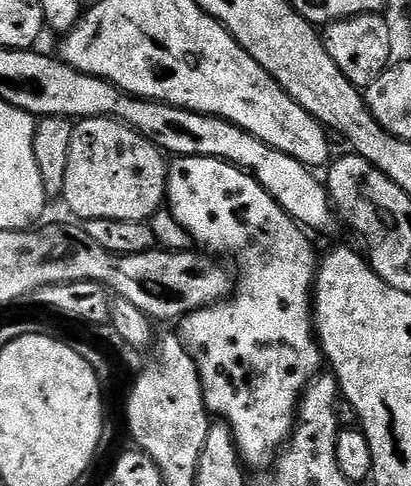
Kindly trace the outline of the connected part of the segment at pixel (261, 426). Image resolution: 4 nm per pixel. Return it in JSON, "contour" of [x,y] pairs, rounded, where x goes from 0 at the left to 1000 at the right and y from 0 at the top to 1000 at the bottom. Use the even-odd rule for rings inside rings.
{"contour":[[[426,323],[423,329],[414,333],[409,352],[406,352],[406,401],[401,407],[404,428],[411,432],[416,440],[416,449],[421,449],[440,469],[453,475],[457,490],[467,498],[474,496],[487,514],[501,516],[513,525],[533,525],[523,521],[555,521],[557,527],[572,529],[572,545],[582,551],[582,570],[577,562],[577,576],[567,586],[567,601],[550,615],[530,619],[526,628],[511,628],[509,632],[499,632],[496,636],[482,636],[479,640],[470,640],[467,644],[455,646],[453,652],[443,654],[433,663],[431,675],[431,691],[438,702],[443,702],[445,712],[450,712],[460,724],[465,724],[465,735],[474,741],[474,753],[479,755],[479,763],[484,765],[484,786],[489,788],[489,796],[494,798],[494,825],[504,831],[504,848],[506,852],[521,854],[540,872],[552,874],[562,881],[562,893],[567,895],[567,903],[572,905],[572,918],[577,920],[577,928],[582,930],[582,942],[591,947],[594,959],[603,967],[611,965],[640,965],[647,967],[652,959],[667,951],[674,934],[686,926],[689,918],[696,916],[698,905],[708,899],[708,887],[718,881],[718,862],[723,856],[723,844],[727,840],[727,821],[737,815],[737,805],[745,800],[747,790],[759,784],[769,772],[788,757],[791,737],[786,730],[786,720],[779,718],[774,700],[766,691],[766,679],[762,675],[762,597],[766,593],[766,566],[771,560],[771,521],[766,529],[766,504],[754,496],[749,473],[740,471],[735,463],[727,461],[725,455],[715,455],[710,447],[706,447],[691,430],[681,422],[672,418],[667,409],[657,405],[645,393],[645,385],[635,385],[635,377],[625,377],[620,366],[611,362],[608,356],[577,346],[572,340],[562,340],[552,331],[540,331],[538,327],[528,327],[526,323]]]}

